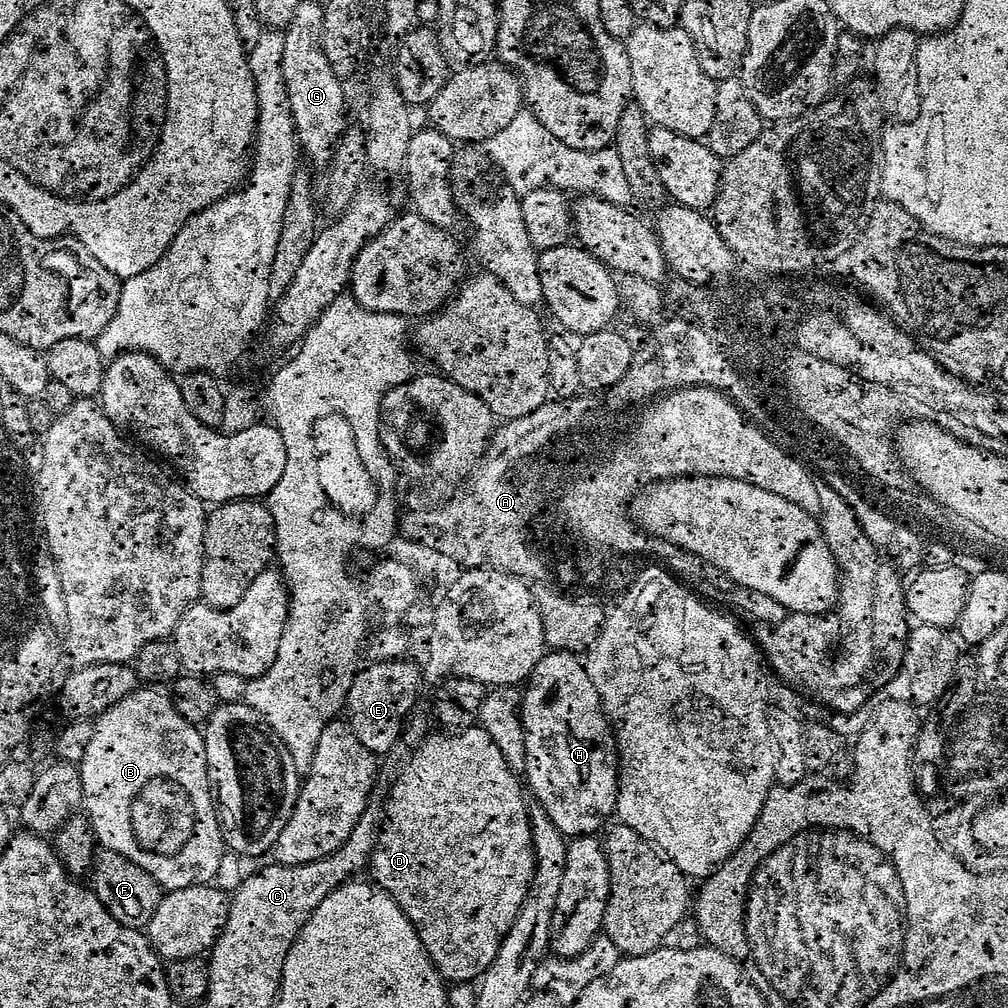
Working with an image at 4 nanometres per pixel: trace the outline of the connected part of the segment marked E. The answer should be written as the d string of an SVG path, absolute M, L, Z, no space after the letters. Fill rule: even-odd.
M408 658L377 659L369 663L365 668L363 665L352 678L346 701L346 719L366 750L374 754L388 754L399 740L406 721L411 717L408 715L420 696L422 668L419 663L411 664Z

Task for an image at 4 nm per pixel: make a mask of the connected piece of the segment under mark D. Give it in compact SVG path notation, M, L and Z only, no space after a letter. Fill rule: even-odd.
M479 726L459 730L439 730L433 736L425 735L411 749L410 755L399 765L400 773L388 792L388 800L382 804L382 823L376 834L376 845L370 857L371 879L384 891L389 892L398 902L406 918L416 928L422 946L428 952L434 967L448 982L472 982L484 975L484 971L494 962L498 954L498 946L502 938L510 930L514 918L518 914L522 902L528 897L528 888L532 885L532 872L536 869L536 858L532 853L532 835L528 821L528 804L524 800L524 792L520 789L517 773L513 772L502 750L490 738L490 734Z

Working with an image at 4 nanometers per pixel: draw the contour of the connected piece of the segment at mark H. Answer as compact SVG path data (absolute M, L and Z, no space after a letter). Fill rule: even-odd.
M549 651L546 658L527 677L528 689L523 689L522 692L526 742L526 766L523 775L532 779L535 803L544 807L554 826L558 826L558 830L568 838L596 834L601 831L600 827L605 827L604 819L608 815L611 817L616 807L618 783L616 737L610 734L608 717L604 714L594 682L588 677L587 667L575 659L578 660L570 652Z

